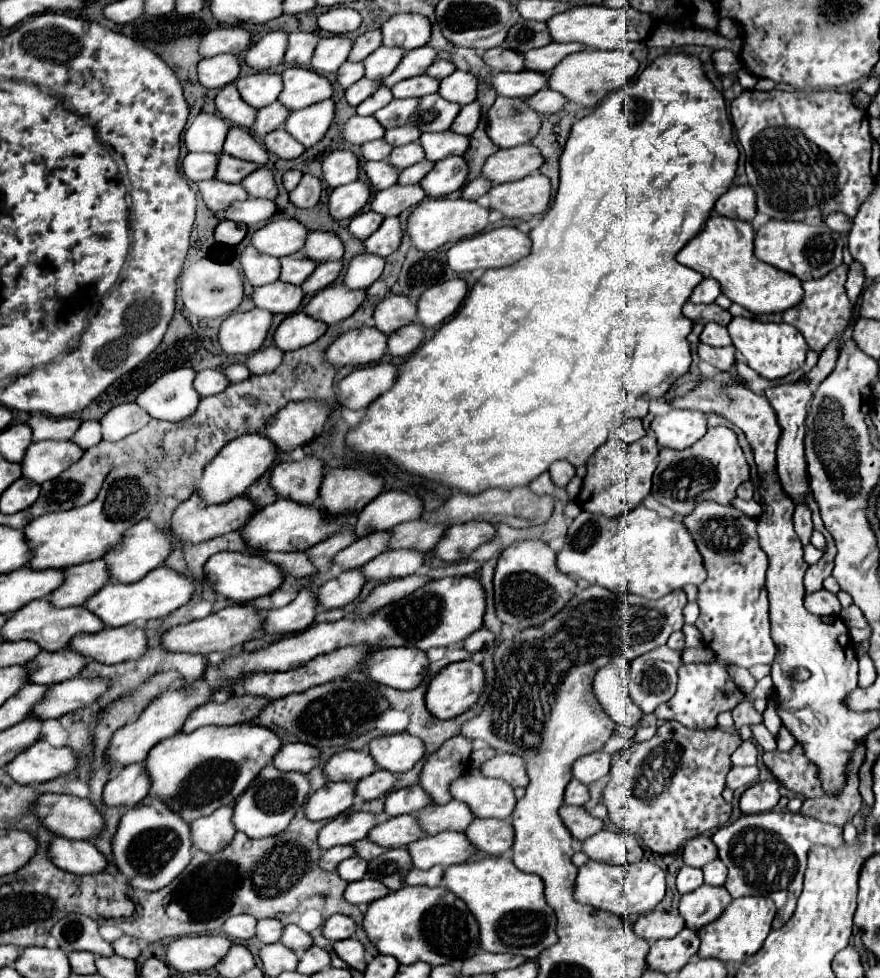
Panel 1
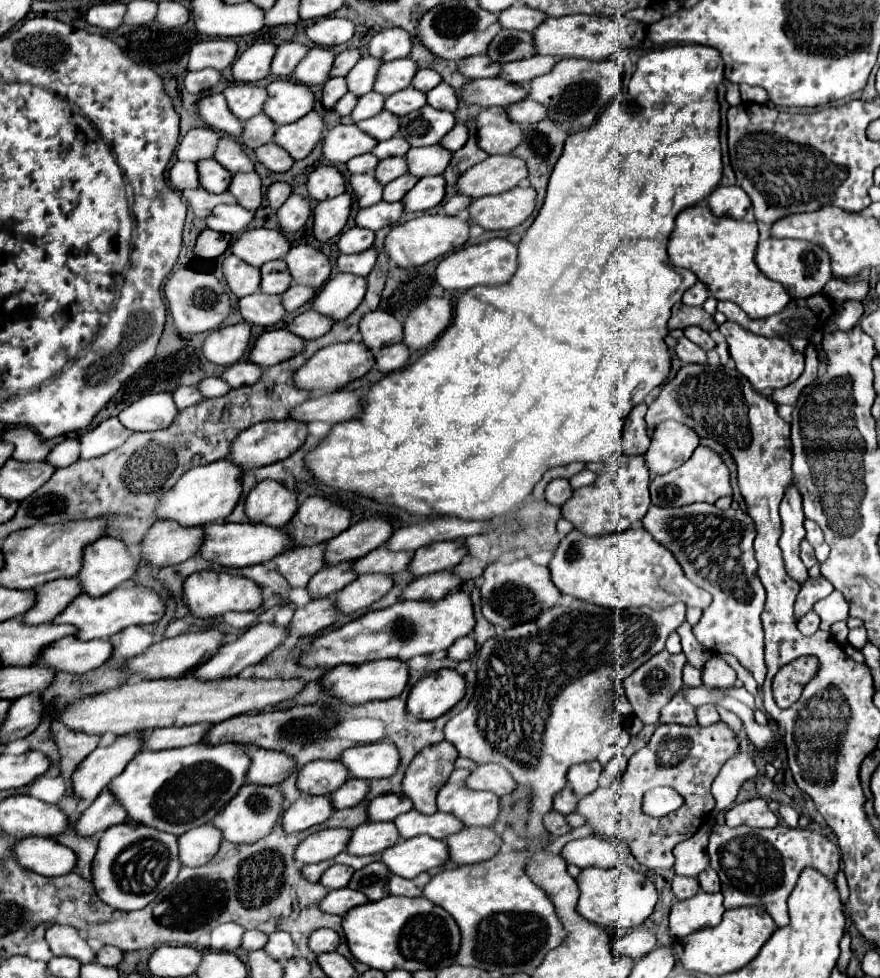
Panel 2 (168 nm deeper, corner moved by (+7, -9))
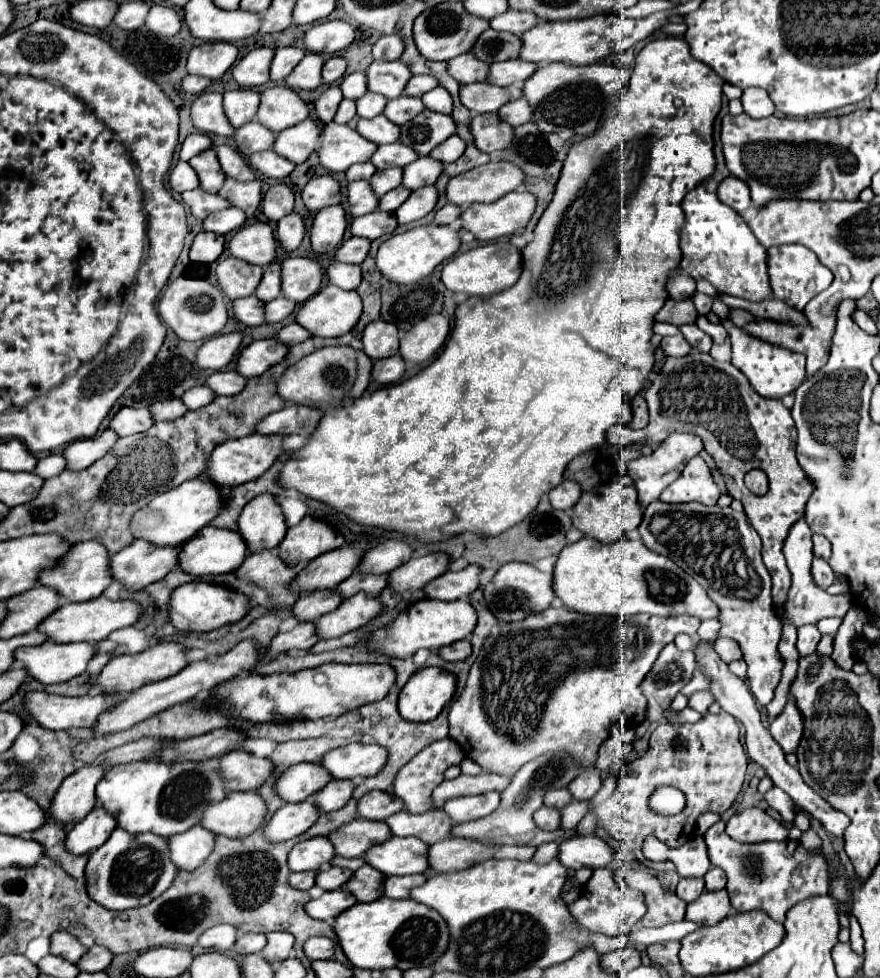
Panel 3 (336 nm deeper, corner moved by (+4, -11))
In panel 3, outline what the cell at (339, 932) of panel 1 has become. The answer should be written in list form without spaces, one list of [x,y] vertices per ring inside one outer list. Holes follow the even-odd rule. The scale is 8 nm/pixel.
[[[311,937],[305,943],[305,955],[315,961],[315,959],[331,959],[335,953],[335,943],[329,937]]]

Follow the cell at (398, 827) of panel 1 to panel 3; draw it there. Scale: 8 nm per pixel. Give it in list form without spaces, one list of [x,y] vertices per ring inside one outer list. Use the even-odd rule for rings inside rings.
[[[355,819],[355,821],[339,827],[339,831],[333,831],[329,835],[329,839],[335,845],[337,855],[363,857],[367,853],[367,849],[371,849],[373,845],[379,845],[379,843],[385,843],[387,839],[391,839],[391,831],[387,827],[387,823]]]

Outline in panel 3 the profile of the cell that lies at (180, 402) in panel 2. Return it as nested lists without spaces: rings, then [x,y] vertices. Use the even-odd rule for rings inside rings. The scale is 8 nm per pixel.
[[[179,397],[159,401],[159,403],[151,405],[151,409],[153,409],[155,421],[173,421],[173,419],[177,419],[177,417],[187,413],[187,407],[185,407],[183,399],[179,399]]]

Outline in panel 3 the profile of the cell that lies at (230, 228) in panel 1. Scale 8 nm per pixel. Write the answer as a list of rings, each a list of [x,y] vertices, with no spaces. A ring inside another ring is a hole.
[[[201,231],[191,245],[189,259],[197,261],[197,263],[213,263],[223,253],[223,245],[225,245],[223,235]]]

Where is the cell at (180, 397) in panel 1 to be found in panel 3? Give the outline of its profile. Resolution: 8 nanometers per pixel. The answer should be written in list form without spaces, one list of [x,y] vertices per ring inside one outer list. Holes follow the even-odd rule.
[[[123,407],[115,415],[115,419],[111,421],[109,427],[113,427],[113,431],[119,437],[127,437],[127,435],[135,435],[135,433],[147,431],[153,423],[155,423],[155,419],[151,415],[151,407],[141,407],[141,409]]]

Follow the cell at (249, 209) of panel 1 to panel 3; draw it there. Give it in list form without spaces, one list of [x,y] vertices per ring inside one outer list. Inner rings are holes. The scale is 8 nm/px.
[[[227,207],[223,211],[215,211],[215,213],[207,215],[207,219],[203,221],[207,231],[221,233],[221,235],[233,233],[239,227],[243,227],[245,223],[247,223],[247,215],[243,215],[243,211],[239,211],[237,207]]]

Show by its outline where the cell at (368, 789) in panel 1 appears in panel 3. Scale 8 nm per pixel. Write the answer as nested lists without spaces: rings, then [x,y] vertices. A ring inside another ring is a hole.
[[[333,779],[331,783],[327,783],[327,787],[323,787],[319,793],[315,793],[313,801],[321,811],[329,813],[329,811],[341,809],[351,799],[353,791],[355,791],[353,781],[337,781],[337,779]]]

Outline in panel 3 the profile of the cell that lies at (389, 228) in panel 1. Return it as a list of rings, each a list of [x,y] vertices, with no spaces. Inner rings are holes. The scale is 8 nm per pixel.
[[[333,261],[327,267],[327,277],[331,285],[337,285],[341,289],[357,289],[361,283],[361,267],[359,265],[347,265],[341,261]]]

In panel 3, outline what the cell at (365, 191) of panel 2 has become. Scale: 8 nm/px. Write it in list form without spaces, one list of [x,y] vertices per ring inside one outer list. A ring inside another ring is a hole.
[[[369,181],[349,183],[349,205],[351,205],[351,215],[353,217],[371,213],[379,207],[379,197],[373,193]]]

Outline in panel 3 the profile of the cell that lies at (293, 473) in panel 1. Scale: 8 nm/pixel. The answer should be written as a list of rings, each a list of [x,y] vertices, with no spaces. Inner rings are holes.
[[[261,493],[251,499],[239,517],[239,533],[251,553],[277,547],[287,533],[285,515],[273,495]]]

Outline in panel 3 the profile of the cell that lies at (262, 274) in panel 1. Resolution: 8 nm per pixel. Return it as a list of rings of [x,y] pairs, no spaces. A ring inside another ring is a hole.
[[[227,257],[217,265],[219,285],[229,299],[253,295],[261,281],[261,275],[263,269],[259,265],[249,265],[235,257]]]

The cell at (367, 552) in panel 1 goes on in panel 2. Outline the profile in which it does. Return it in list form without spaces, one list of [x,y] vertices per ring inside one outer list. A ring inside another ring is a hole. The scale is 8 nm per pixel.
[[[340,563],[336,567],[320,569],[306,587],[308,587],[312,599],[322,599],[322,597],[330,597],[330,595],[338,593],[354,579],[356,579],[356,573],[352,571],[352,563]]]

